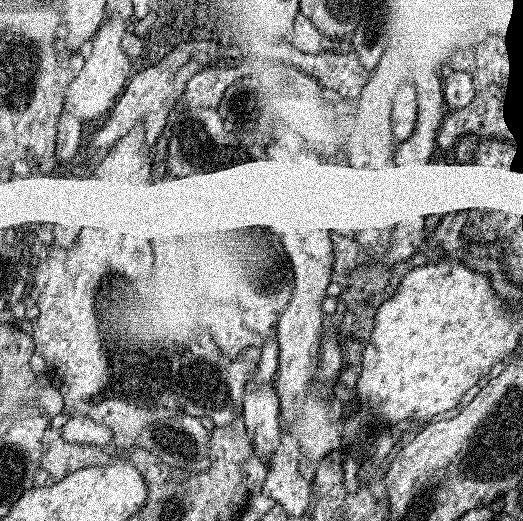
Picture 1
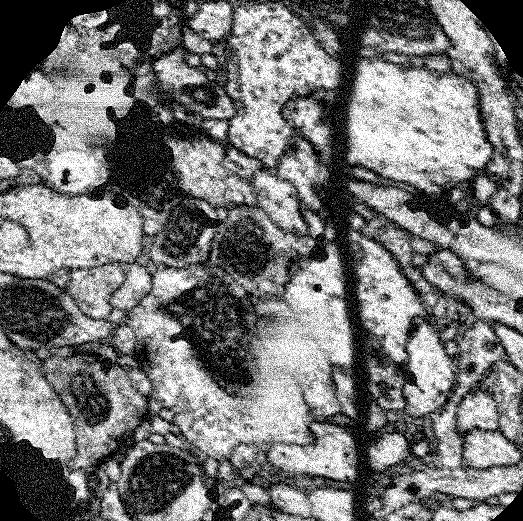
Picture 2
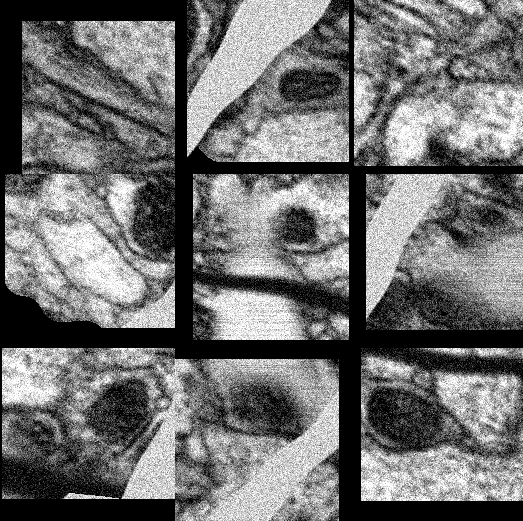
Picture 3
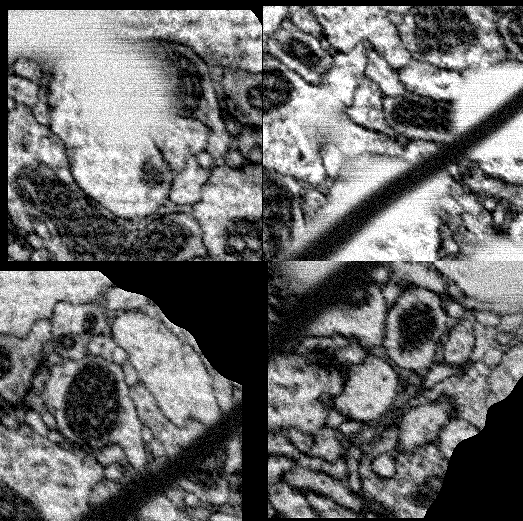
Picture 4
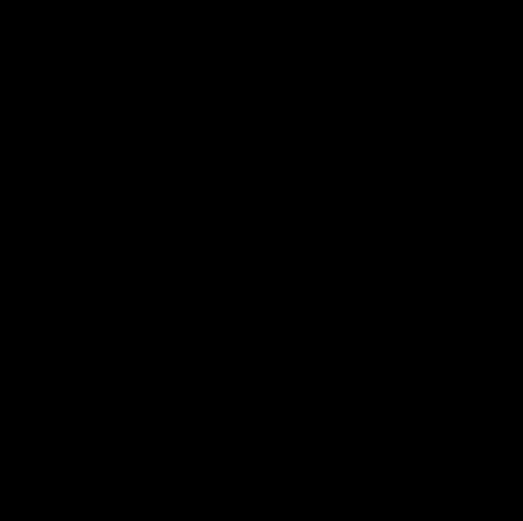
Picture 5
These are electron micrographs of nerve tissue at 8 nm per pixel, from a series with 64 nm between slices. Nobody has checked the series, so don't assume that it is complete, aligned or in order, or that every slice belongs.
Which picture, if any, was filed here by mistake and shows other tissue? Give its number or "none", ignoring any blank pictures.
none

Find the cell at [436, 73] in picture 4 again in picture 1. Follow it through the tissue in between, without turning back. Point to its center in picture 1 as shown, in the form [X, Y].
[262, 420]

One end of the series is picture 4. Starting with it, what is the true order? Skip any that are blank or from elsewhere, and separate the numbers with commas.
4, 3, 2, 1

